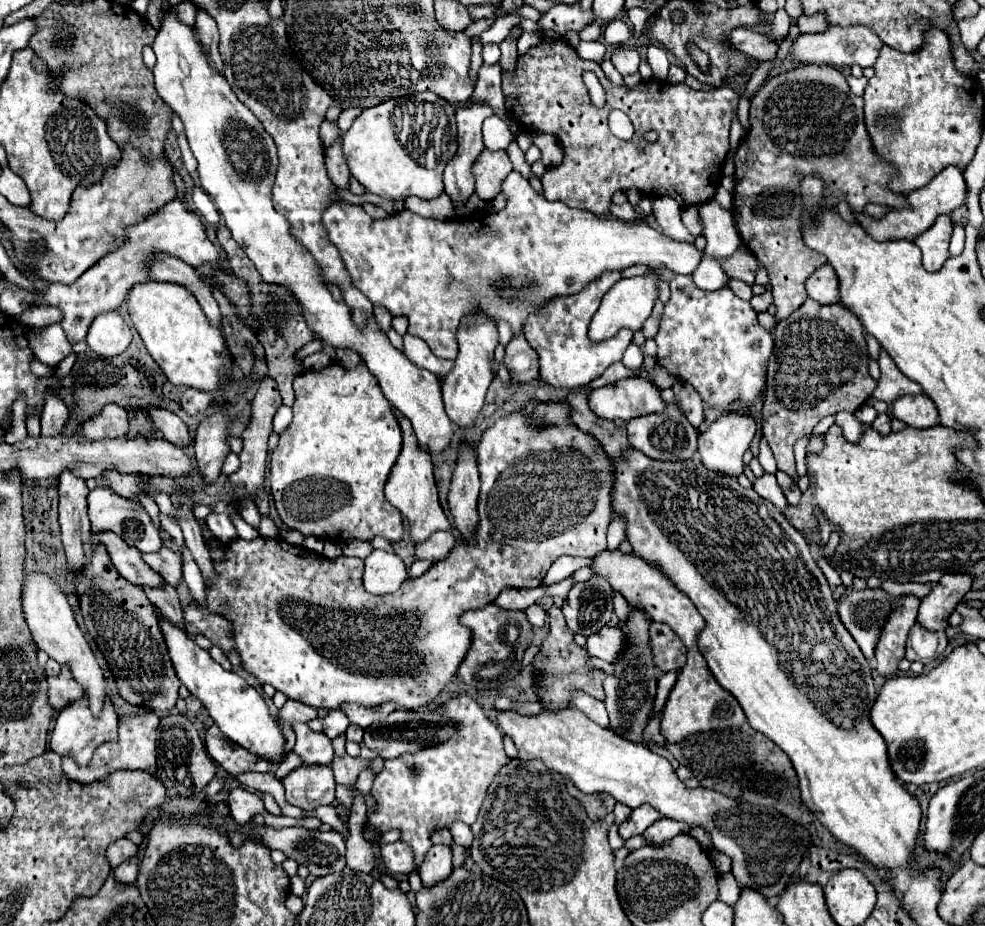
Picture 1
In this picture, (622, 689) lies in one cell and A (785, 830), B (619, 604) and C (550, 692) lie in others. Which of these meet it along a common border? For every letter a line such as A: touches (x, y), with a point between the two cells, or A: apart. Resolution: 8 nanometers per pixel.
A: touches (644, 745)
B: touches (627, 615)
C: touches (603, 687)

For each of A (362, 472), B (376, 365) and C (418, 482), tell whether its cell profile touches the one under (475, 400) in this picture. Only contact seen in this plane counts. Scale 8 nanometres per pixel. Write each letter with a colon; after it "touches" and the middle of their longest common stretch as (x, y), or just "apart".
A: apart
B: touches (443, 403)
C: apart

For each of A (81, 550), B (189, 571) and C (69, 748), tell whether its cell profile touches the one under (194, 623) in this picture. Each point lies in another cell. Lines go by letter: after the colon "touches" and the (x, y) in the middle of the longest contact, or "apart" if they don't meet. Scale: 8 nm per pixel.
A: apart
B: touches (200, 606)
C: apart

